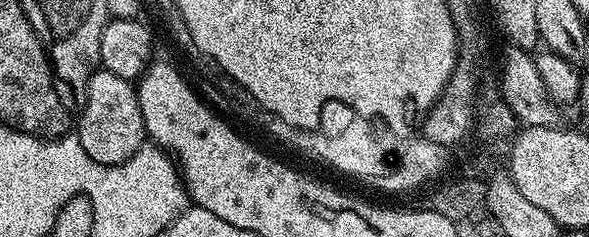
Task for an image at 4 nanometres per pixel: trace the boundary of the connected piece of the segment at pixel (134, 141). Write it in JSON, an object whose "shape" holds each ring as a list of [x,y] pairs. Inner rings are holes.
{"shape":[[[104,69],[94,71],[85,90],[83,106],[85,108],[82,109],[81,116],[78,119],[76,116],[75,119],[75,134],[79,145],[83,145],[83,153],[87,153],[91,161],[99,161],[99,165],[119,165],[131,158],[136,151],[141,150],[147,139],[145,122],[139,109],[136,86],[130,80]]]}

